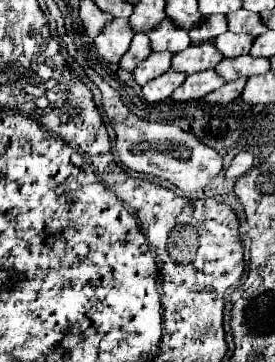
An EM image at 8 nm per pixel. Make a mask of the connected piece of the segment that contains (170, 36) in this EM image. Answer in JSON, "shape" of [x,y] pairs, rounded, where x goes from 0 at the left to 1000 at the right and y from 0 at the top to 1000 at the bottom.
{"shape":[[[600,50],[556,88],[542,88],[542,105],[549,105],[549,138],[556,144],[607,138],[622,149],[644,149],[695,122],[680,83],[651,77],[615,50]]]}

